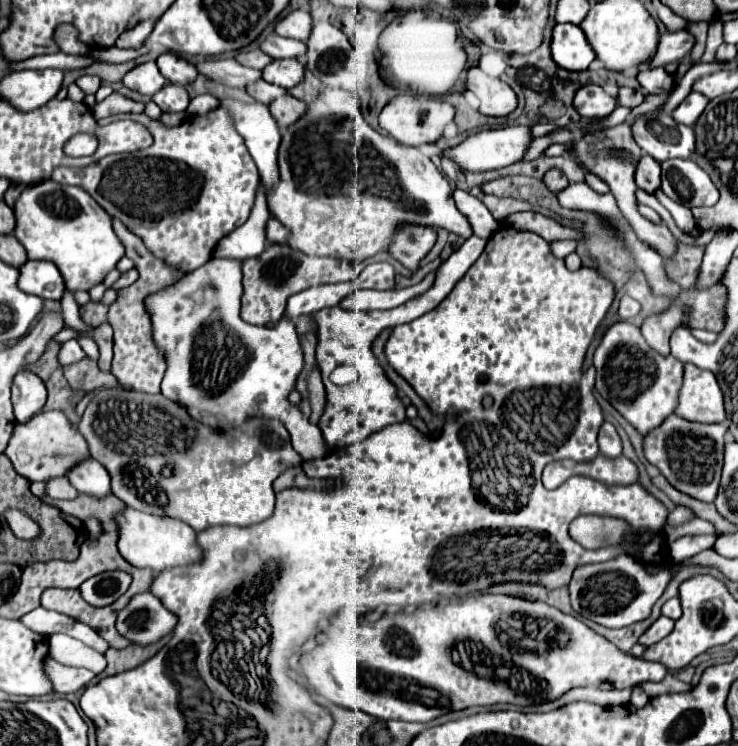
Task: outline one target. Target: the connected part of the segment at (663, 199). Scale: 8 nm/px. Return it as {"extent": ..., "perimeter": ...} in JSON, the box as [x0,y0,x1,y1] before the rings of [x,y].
{"extent":[656,190,696,232],"perimeter":[[[662,190],[656,192],[656,198],[658,198],[660,204],[672,214],[676,226],[678,226],[682,232],[690,232],[692,228],[696,228],[694,216],[692,216],[692,212],[690,212],[686,206],[682,206],[682,204],[678,204],[678,202],[674,202],[674,200],[670,200]]]}

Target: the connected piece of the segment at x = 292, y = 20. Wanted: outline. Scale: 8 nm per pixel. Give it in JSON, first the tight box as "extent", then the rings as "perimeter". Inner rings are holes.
{"extent":[276,10,312,42],"perimeter":[[[294,10],[284,20],[280,20],[276,24],[278,36],[296,38],[296,40],[302,40],[302,42],[306,42],[310,38],[310,30],[312,30],[312,16],[304,10]]]}

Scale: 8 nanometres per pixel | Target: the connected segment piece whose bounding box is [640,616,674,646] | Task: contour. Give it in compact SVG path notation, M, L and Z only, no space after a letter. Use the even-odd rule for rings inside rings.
M660 616L660 618L640 636L640 644L650 646L650 644L662 640L664 636L668 636L672 630L674 630L674 620L672 620L672 618L666 618L666 616Z

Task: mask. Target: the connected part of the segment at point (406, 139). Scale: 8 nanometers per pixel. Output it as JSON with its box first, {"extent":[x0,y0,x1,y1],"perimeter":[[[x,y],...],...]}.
{"extent":[380,96,454,146],"perimeter":[[[396,96],[390,100],[382,114],[380,114],[380,126],[386,130],[392,138],[406,146],[420,146],[420,144],[430,144],[436,142],[442,136],[442,130],[448,122],[454,118],[454,108],[452,104],[440,100],[440,98],[426,98],[426,96]]]}

